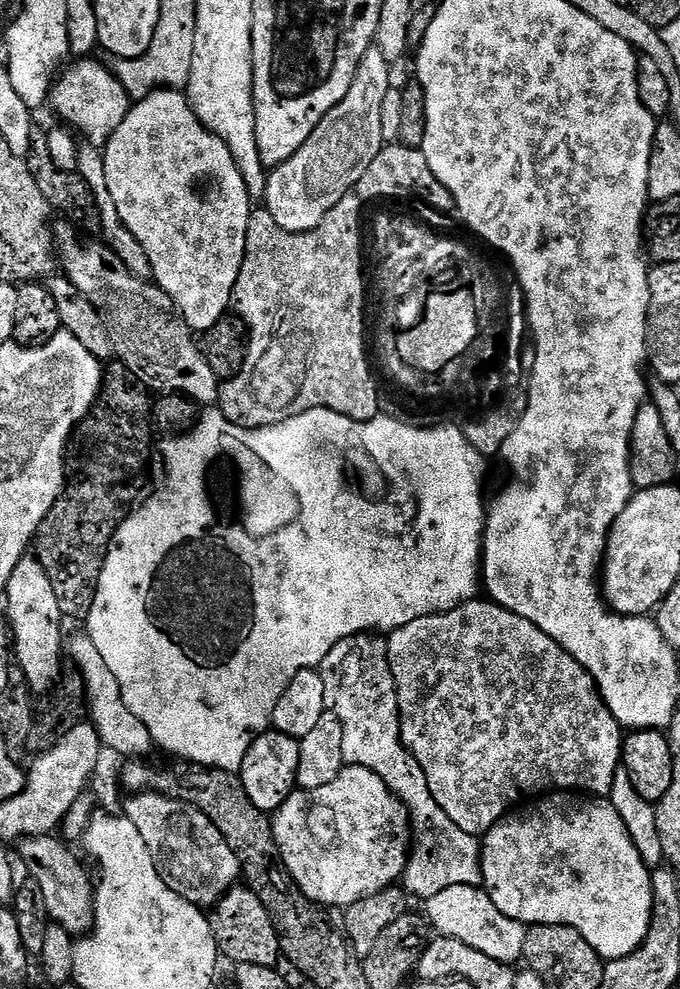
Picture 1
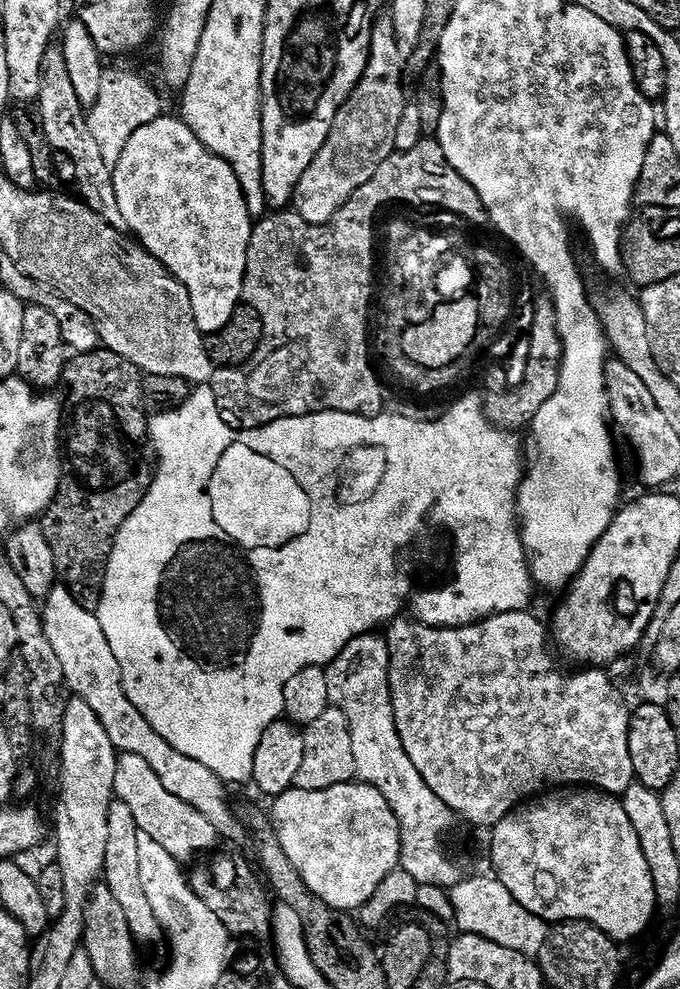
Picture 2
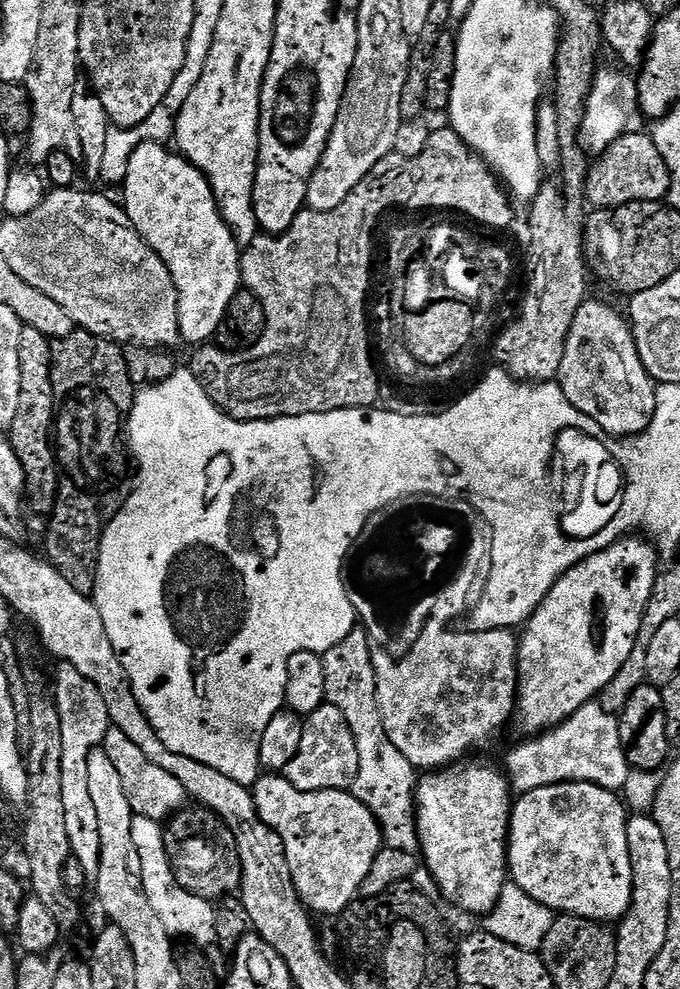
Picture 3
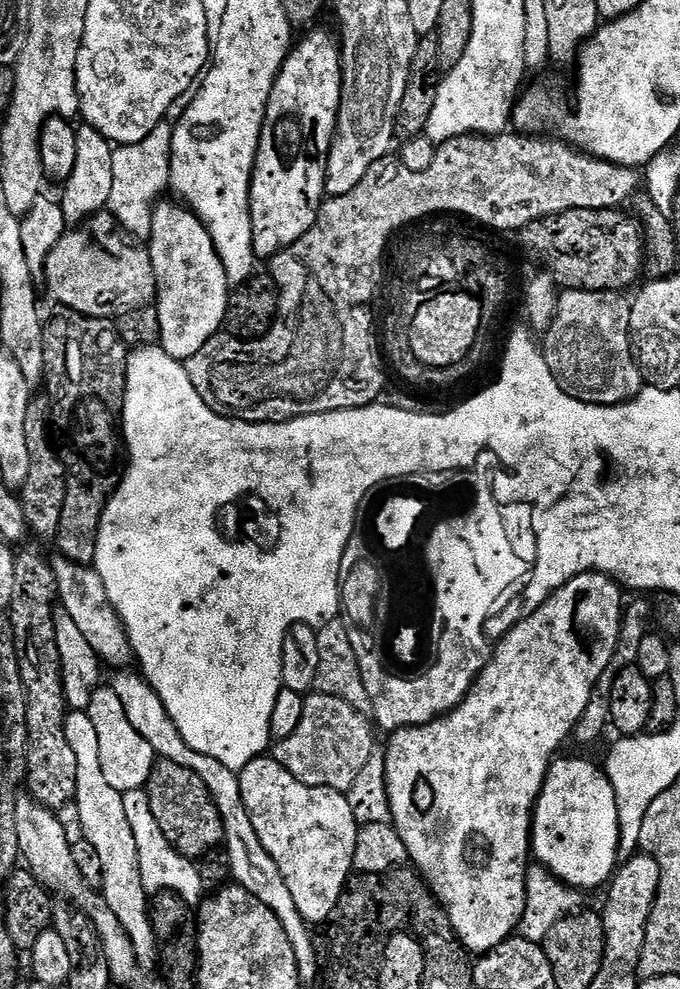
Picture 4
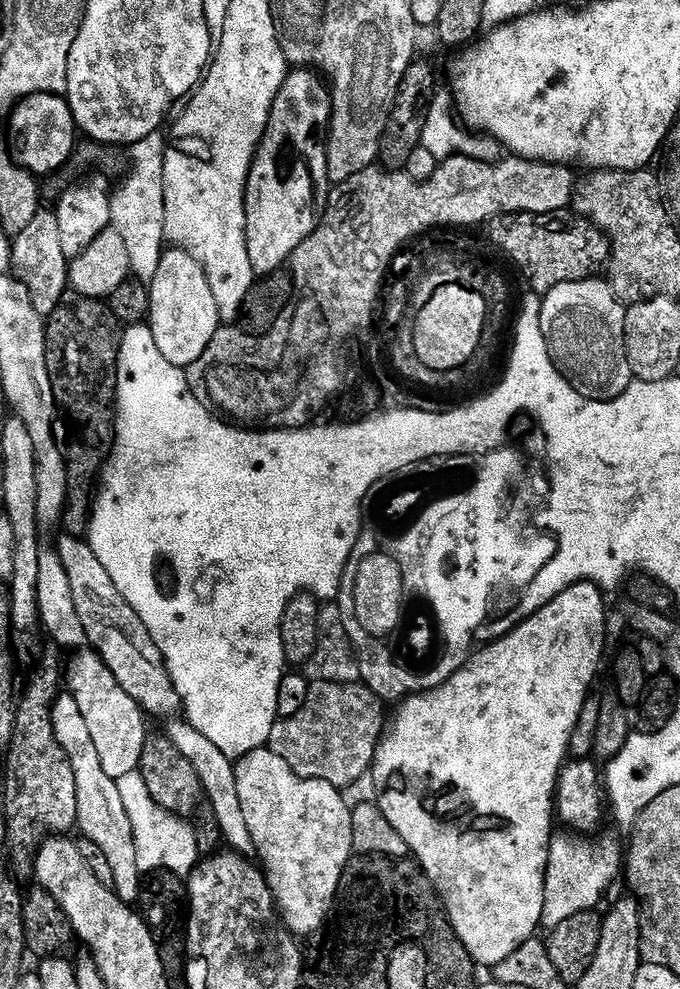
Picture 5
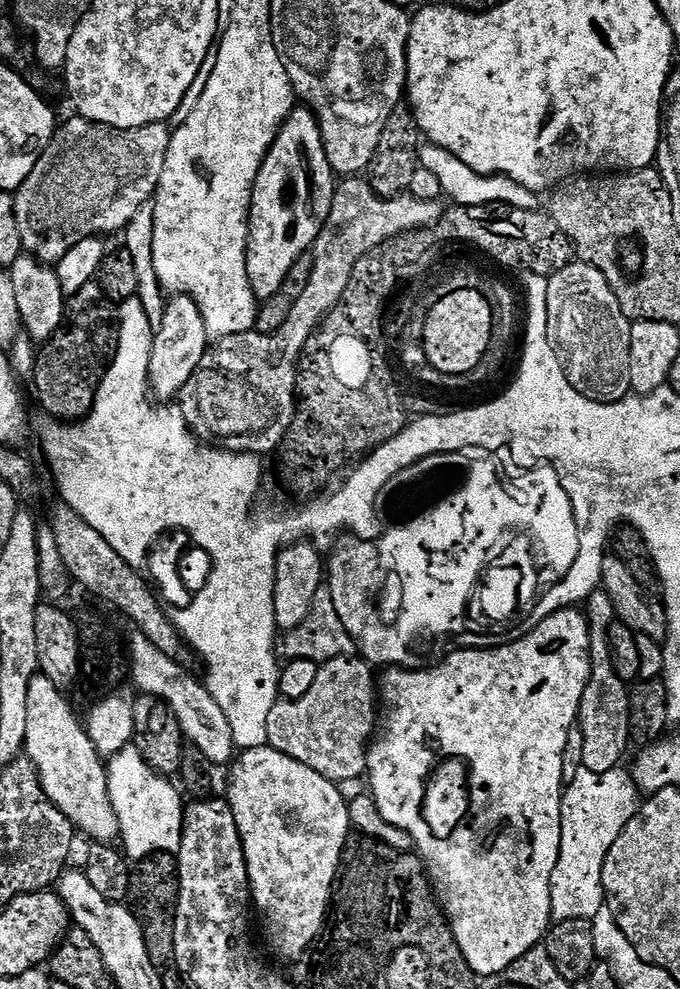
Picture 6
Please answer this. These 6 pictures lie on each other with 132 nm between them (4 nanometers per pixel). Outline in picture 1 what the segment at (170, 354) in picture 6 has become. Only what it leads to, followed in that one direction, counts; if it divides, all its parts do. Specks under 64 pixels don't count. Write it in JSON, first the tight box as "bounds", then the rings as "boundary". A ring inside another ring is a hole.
{"bounds":[103,90,254,333],"boundary":[[[159,90],[131,105],[131,112],[109,139],[103,153],[106,188],[110,190],[110,198],[114,198],[114,206],[118,206],[120,221],[142,242],[150,258],[155,283],[172,280],[172,284],[168,284],[168,297],[180,309],[193,333],[209,332],[229,311],[254,211],[254,197],[248,193],[230,150],[198,119],[183,91]],[[204,180],[216,182],[223,194],[216,200],[200,200],[196,192],[203,189]]]}

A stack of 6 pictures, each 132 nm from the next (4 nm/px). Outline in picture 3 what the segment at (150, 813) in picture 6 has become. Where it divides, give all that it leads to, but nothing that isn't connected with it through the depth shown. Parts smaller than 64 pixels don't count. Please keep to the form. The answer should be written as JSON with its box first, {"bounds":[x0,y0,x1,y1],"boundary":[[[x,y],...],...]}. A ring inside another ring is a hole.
{"bounds":[132,815,216,945],"boundary":[[[133,815],[132,833],[134,846],[138,846],[138,858],[142,858],[142,886],[150,906],[156,909],[158,918],[168,928],[169,933],[181,932],[184,936],[193,936],[200,944],[211,945],[216,938],[214,930],[216,909],[213,901],[195,896],[177,884],[176,875],[172,872],[172,863],[166,854],[164,828],[161,821]]]}

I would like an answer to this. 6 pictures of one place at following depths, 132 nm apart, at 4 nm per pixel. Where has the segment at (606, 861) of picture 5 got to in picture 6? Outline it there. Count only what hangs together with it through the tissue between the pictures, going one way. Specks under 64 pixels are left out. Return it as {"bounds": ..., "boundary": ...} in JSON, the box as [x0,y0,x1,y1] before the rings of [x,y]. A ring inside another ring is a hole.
{"bounds":[550,767,642,921],"boundary":[[[623,767],[605,772],[591,772],[581,768],[574,780],[563,789],[560,805],[562,806],[562,822],[564,841],[558,854],[558,862],[554,866],[554,874],[550,882],[550,906],[553,921],[558,920],[590,920],[598,914],[598,910],[606,907],[604,902],[604,887],[602,886],[602,866],[606,854],[614,844],[618,835],[625,829],[627,822],[634,818],[642,793],[632,781],[631,771],[623,771]]]}

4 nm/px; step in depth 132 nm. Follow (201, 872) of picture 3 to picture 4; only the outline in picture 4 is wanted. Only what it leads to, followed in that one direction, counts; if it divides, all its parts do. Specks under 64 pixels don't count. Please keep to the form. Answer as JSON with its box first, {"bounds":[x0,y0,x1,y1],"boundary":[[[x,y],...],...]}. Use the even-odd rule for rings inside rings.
{"bounds":[146,758,224,862],"boundary":[[[171,758],[157,759],[154,770],[148,779],[146,791],[150,810],[154,814],[154,818],[158,818],[158,826],[162,826],[162,834],[171,842],[172,847],[177,848],[183,856],[196,862],[224,844],[224,819],[220,817],[220,811],[212,792],[194,769]]]}

